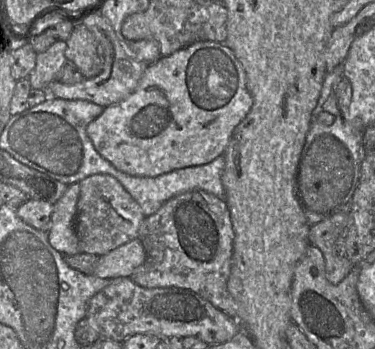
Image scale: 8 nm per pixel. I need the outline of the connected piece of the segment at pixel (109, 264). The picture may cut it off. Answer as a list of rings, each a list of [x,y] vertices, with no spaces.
[[[139,238],[133,239],[103,256],[99,256],[94,275],[99,278],[130,277],[145,260],[145,251]]]

